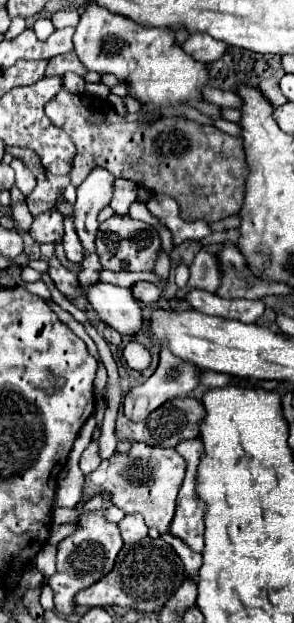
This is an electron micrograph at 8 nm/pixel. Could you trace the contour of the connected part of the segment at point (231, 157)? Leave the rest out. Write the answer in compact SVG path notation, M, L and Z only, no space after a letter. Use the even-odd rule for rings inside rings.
M61 87L47 103L47 117L63 129L77 147L71 183L81 185L93 165L109 169L115 177L143 183L153 193L167 193L181 205L185 221L205 219L215 223L239 213L245 195L245 173L249 173L243 139L231 137L213 125L201 125L185 117L169 117L151 125L127 123L113 111L109 101L77 95Z

